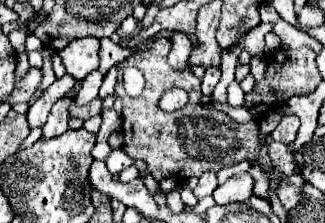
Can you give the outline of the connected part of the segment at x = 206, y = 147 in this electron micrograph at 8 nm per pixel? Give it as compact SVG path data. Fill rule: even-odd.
M159 38L153 42L149 50L135 52L131 58L119 64L119 70L125 66L135 66L145 74L145 90L139 98L127 96L123 88L123 78L119 74L115 92L123 100L123 150L135 158L143 160L149 168L149 172L155 176L155 180L161 178L179 178L187 180L191 176L201 176L203 172L217 172L225 166L235 166L241 160L247 160L251 164L257 164L269 180L271 178L271 158L269 158L269 146L263 144L259 138L259 124L247 122L239 124L229 114L221 110L211 110L201 104L201 80L193 76L189 70L175 70L169 66L167 56L171 50L171 42L167 38ZM171 88L183 88L189 94L189 102L185 108L177 112L163 112L159 106L161 96Z

